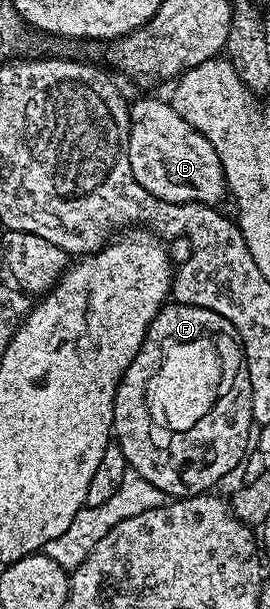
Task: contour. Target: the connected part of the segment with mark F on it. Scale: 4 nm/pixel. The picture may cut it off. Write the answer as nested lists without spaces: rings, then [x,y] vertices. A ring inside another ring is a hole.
[[[176,302],[166,303],[145,331],[143,346],[139,346],[139,354],[135,354],[135,358],[127,366],[115,394],[111,432],[115,443],[123,450],[126,465],[147,478],[147,482],[164,492],[166,497],[200,496],[216,489],[213,487],[228,472],[236,473],[242,467],[251,448],[251,433],[254,428],[251,374],[247,370],[245,348],[237,337],[235,326],[231,326],[227,318],[215,314],[215,310]],[[213,372],[217,372],[217,378],[209,380],[209,388],[213,388],[209,406],[191,426],[171,428],[159,424],[161,418],[175,418],[177,390],[199,388],[199,374]]]

